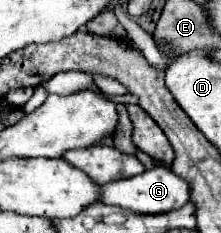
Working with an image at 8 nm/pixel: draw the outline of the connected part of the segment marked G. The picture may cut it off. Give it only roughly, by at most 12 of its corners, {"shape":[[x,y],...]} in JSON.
{"shape":[[170,168],[100,186],[104,204],[140,214],[182,208],[190,180]]}

